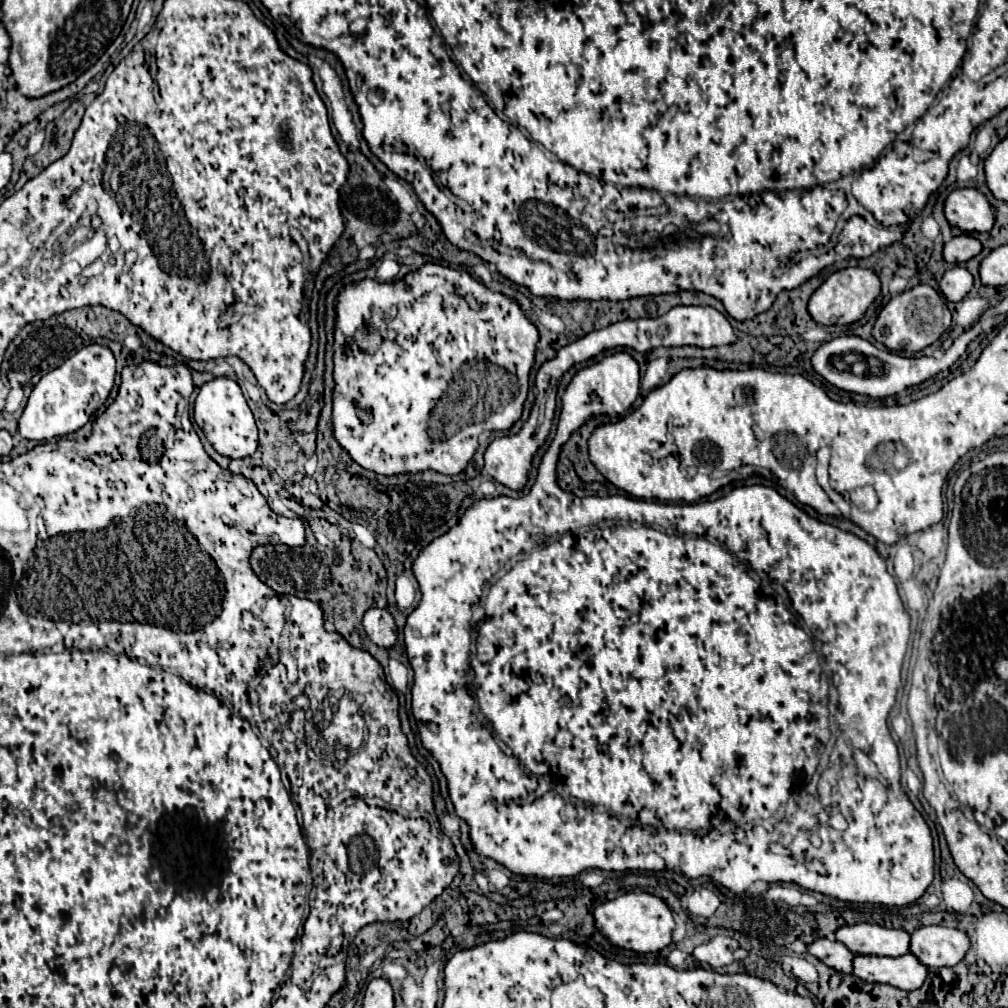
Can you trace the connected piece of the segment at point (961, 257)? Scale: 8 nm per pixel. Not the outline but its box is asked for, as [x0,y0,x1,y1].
[942,234,982,264]

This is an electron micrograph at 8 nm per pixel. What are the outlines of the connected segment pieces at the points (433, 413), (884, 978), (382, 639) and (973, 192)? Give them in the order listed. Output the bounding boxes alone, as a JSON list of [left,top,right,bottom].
[[334,262,538,476],[852,954,928,990],[362,608,396,648],[944,188,994,232]]

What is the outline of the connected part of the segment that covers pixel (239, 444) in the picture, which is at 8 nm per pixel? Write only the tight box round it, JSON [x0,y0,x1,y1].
[194,378,258,458]

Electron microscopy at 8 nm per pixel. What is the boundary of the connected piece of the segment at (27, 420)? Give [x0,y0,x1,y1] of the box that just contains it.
[18,344,116,442]

